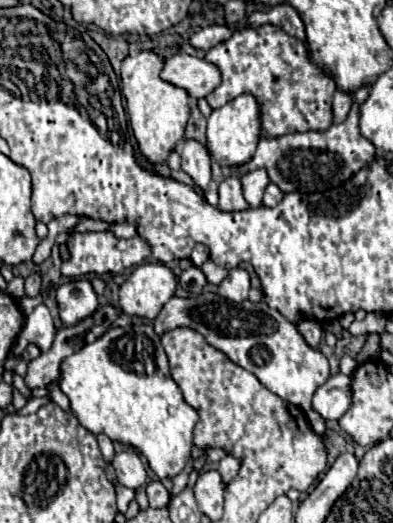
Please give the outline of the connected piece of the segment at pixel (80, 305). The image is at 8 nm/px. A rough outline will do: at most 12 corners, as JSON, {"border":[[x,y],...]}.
{"border":[[72,280],[56,292],[66,326],[92,316],[100,302],[88,280]]}

